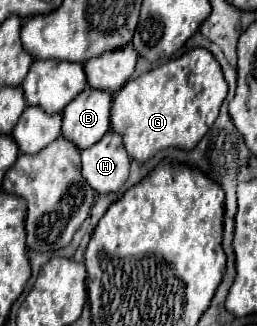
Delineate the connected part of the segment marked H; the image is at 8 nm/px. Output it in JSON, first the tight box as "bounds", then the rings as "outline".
{"bounds":[82,131,130,193],"outline":[[[108,131],[96,145],[82,151],[82,175],[88,181],[88,185],[92,185],[94,191],[98,193],[118,191],[126,183],[128,167],[130,167],[130,157],[124,149],[124,137],[114,131]]]}

